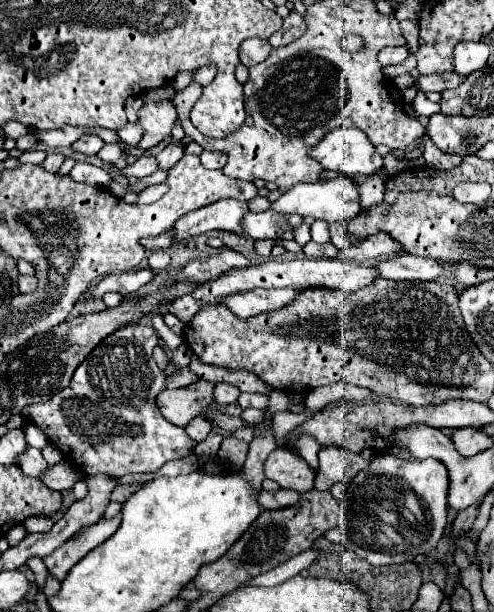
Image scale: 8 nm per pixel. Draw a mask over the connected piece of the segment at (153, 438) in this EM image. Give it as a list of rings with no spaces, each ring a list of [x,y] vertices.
[[[132,323],[120,327],[102,339],[94,351],[78,365],[66,389],[56,393],[46,403],[26,405],[22,409],[22,417],[38,425],[50,443],[62,451],[64,459],[80,467],[84,475],[122,477],[126,473],[156,473],[166,461],[190,455],[196,441],[192,441],[182,427],[168,423],[156,407],[156,395],[164,389],[166,381],[166,375],[152,357],[152,349],[156,345],[158,335],[150,325]]]

